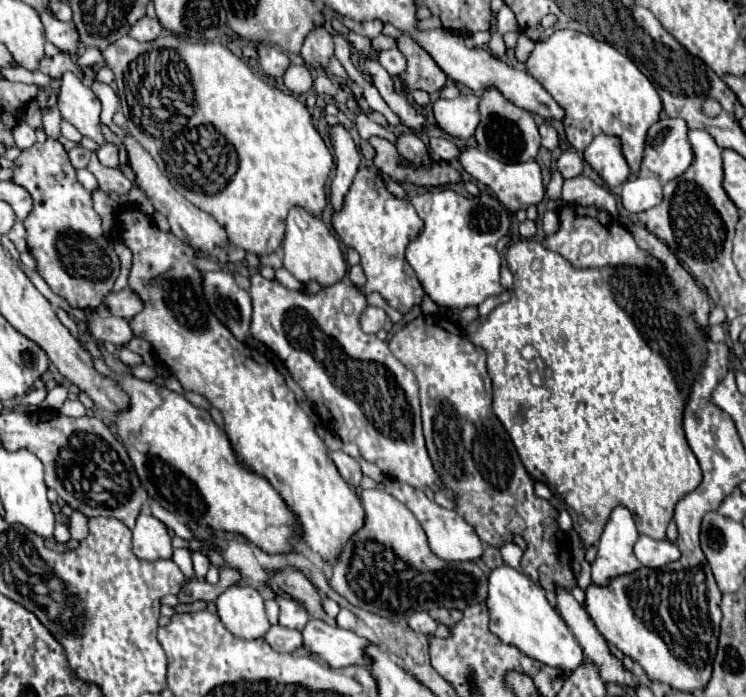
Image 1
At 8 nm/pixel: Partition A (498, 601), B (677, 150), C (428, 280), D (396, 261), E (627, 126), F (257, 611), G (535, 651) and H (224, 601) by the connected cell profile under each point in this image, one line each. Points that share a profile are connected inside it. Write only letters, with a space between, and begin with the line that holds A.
A G
B
C
D
E
F H

